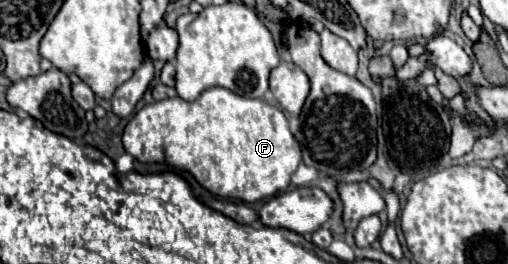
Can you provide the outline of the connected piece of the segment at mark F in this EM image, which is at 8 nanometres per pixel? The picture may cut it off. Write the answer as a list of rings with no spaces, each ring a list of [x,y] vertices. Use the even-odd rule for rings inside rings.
[[[208,88],[194,102],[186,102],[180,96],[146,104],[126,124],[122,144],[128,154],[140,162],[162,162],[176,170],[188,170],[206,190],[220,198],[260,202],[290,186],[290,178],[302,162],[300,146],[290,132],[284,112],[258,98],[244,98],[228,88]]]

